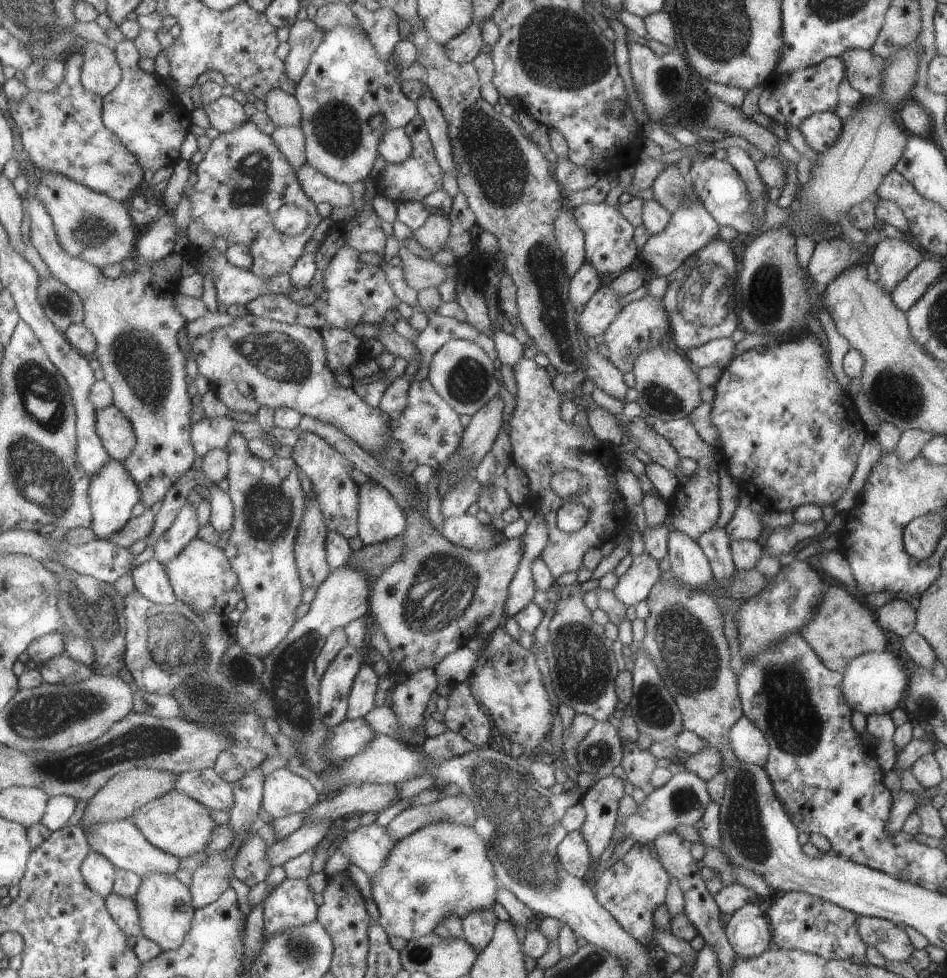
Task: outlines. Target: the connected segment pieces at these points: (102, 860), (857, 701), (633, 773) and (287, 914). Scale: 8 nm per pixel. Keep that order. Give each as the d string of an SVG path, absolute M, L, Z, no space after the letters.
M96 850L92 851L82 870L90 888L106 898L115 892L119 869L108 856Z
M867 652L856 658L851 658L844 668L842 680L842 696L850 704L853 711L859 710L866 716L871 714L889 714L903 704L908 692L908 668L902 660L890 652Z
M622 741L624 758L621 766L626 772L626 780L646 795L652 794L656 788L650 784L650 776L656 770L656 758L650 750L640 750L638 742Z
M289 878L266 899L266 934L278 936L284 930L319 920L321 907L306 879Z

